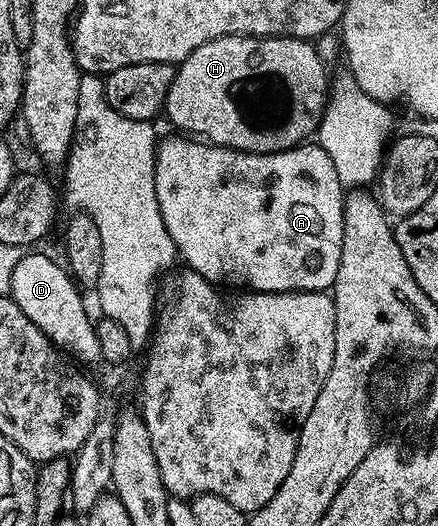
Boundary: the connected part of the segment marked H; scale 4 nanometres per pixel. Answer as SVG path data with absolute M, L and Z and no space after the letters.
M231 34L230 36L222 36L221 38L215 38L214 40L210 40L206 44L202 44L202 48L194 48L194 52L190 52L190 56L186 56L183 62L179 63L176 66L176 75L174 76L174 80L170 84L170 92L166 96L166 100L164 101L164 109L163 113L165 115L168 114L168 118L173 122L174 125L177 126L179 133L184 136L192 135L200 140L207 140L212 143L214 146L229 146L232 150L245 150L246 152L250 152L251 154L273 154L274 152L278 152L279 150L291 150L294 146L299 146L301 143L305 141L304 138L308 133L310 135L317 129L317 126L321 123L321 118L324 115L326 103L329 101L330 95L330 73L328 74L328 70L326 67L325 59L320 58L318 56L318 52L316 51L315 45L307 38L256 38L253 34Z

